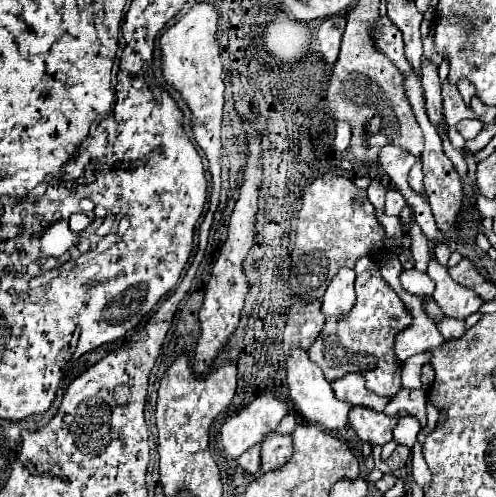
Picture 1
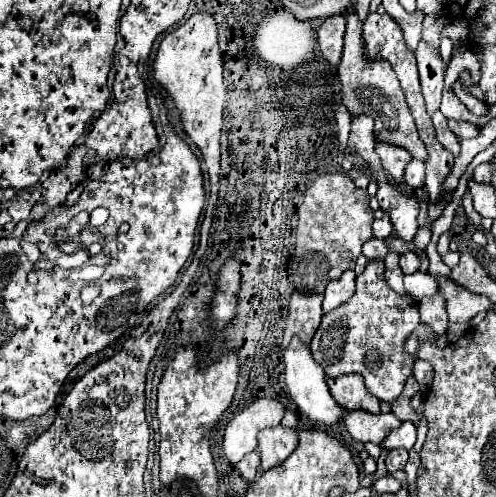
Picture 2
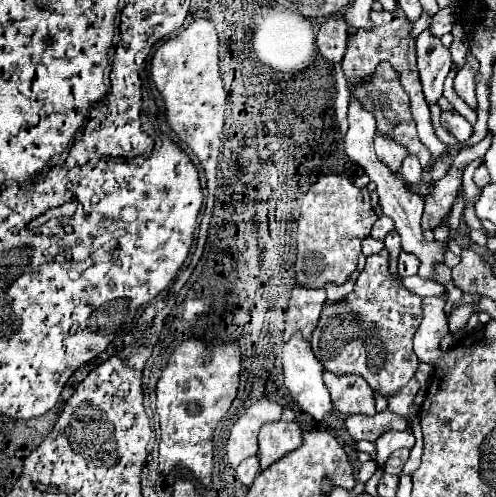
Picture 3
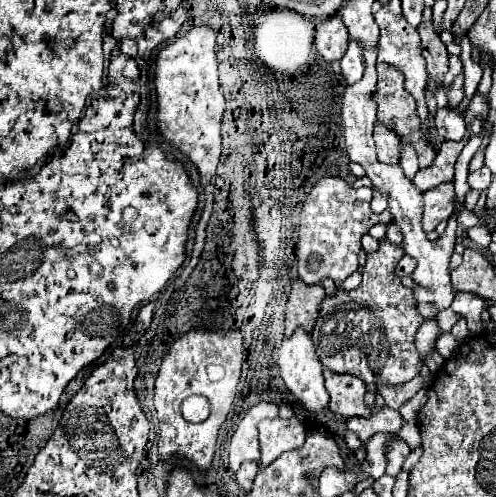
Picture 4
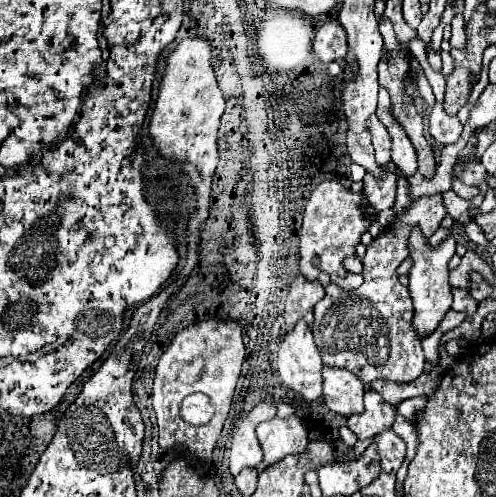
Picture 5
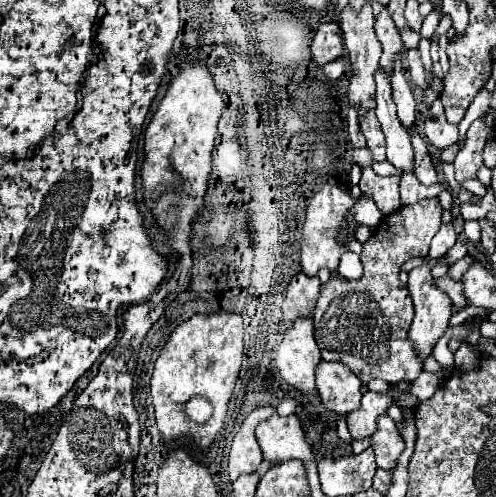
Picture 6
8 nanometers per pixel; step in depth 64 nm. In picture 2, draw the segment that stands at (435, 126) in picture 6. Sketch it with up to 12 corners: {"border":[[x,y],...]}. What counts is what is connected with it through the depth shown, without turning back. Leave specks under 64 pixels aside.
{"border":[[448,122],[458,138],[476,138],[480,128],[470,122]]}

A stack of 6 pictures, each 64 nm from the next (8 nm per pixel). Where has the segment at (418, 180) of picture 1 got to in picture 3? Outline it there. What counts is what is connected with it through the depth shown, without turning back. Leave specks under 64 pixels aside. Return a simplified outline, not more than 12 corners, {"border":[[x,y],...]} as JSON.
{"border":[[412,154],[400,168],[408,184],[418,184],[422,178],[422,168]]}

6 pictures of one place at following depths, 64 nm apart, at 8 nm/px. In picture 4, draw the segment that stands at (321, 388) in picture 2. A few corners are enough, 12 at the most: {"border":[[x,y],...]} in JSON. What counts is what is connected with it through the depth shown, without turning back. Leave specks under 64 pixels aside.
{"border":[[302,328],[282,342],[278,366],[306,410],[328,408],[322,364]]}

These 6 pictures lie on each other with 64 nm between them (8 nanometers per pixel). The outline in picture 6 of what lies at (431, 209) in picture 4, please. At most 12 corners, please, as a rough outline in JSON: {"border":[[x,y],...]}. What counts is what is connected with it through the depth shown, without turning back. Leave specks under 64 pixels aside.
{"border":[[438,198],[402,206],[364,242],[360,280],[330,278],[314,310],[322,360],[364,384],[416,380],[398,280],[428,256]]}

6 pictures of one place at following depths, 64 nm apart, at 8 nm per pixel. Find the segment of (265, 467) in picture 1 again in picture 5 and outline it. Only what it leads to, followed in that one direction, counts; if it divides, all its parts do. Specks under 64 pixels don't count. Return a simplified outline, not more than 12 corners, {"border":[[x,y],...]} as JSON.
{"border":[[296,416],[266,420],[256,434],[264,466],[304,452],[306,428]]}

